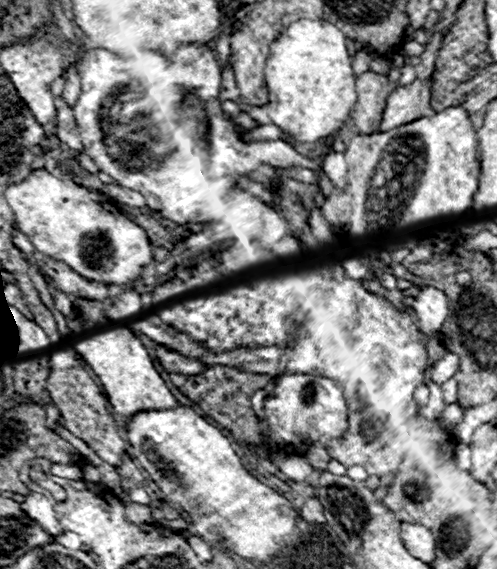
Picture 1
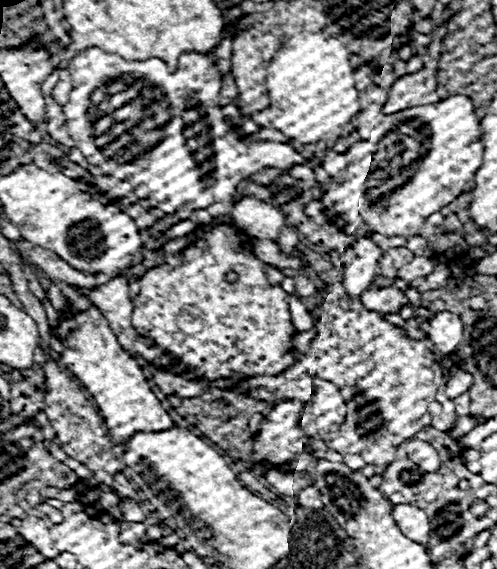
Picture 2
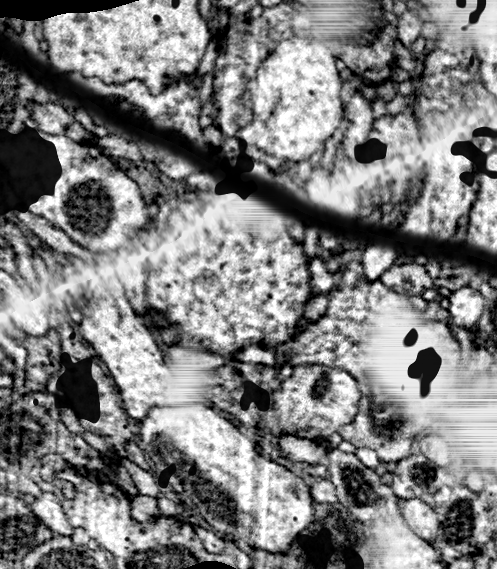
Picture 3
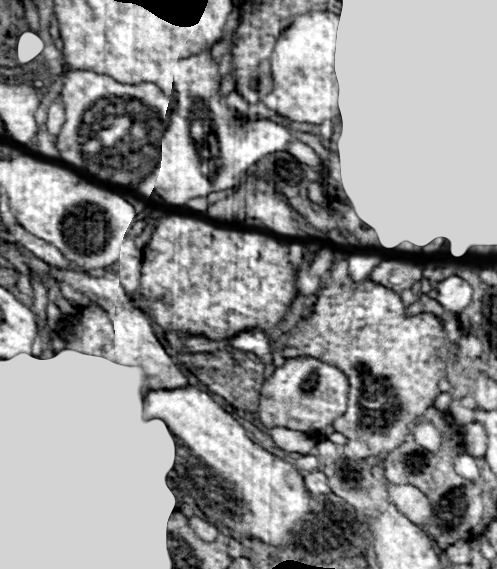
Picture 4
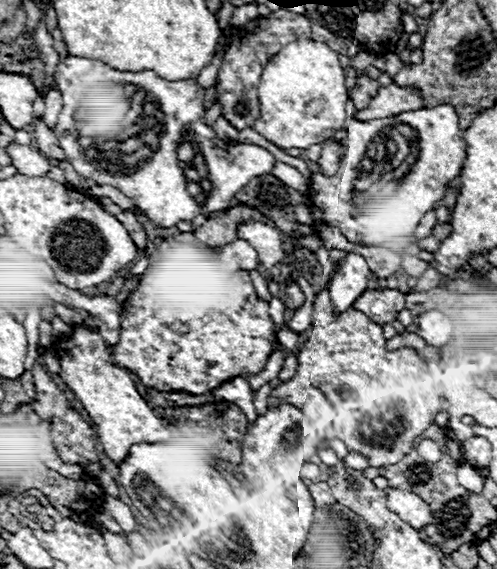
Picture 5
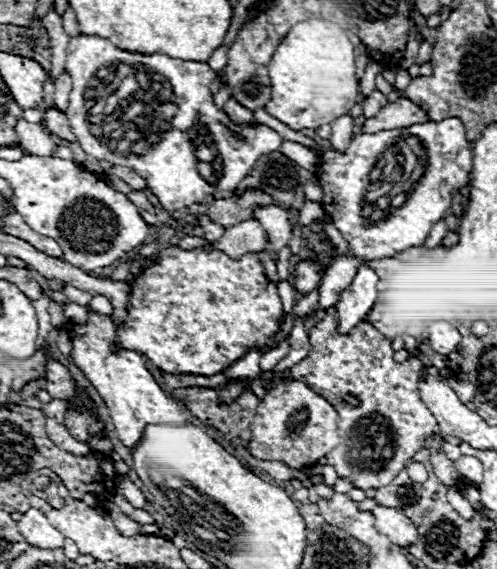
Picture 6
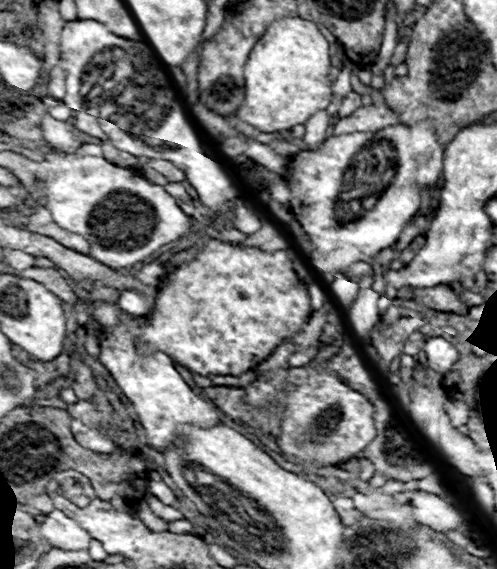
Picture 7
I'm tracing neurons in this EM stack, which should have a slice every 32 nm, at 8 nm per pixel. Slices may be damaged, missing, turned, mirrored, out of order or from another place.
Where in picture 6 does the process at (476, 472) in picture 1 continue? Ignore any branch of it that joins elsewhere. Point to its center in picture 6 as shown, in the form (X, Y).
(493, 488)

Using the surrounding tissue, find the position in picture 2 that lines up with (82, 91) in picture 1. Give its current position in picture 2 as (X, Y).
(72, 87)

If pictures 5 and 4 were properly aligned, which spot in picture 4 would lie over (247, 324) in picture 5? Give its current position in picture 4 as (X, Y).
(266, 272)

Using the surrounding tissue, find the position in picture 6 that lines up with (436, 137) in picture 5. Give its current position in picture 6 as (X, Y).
(445, 148)

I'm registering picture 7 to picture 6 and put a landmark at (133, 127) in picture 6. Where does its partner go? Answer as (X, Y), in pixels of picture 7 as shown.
(132, 111)

